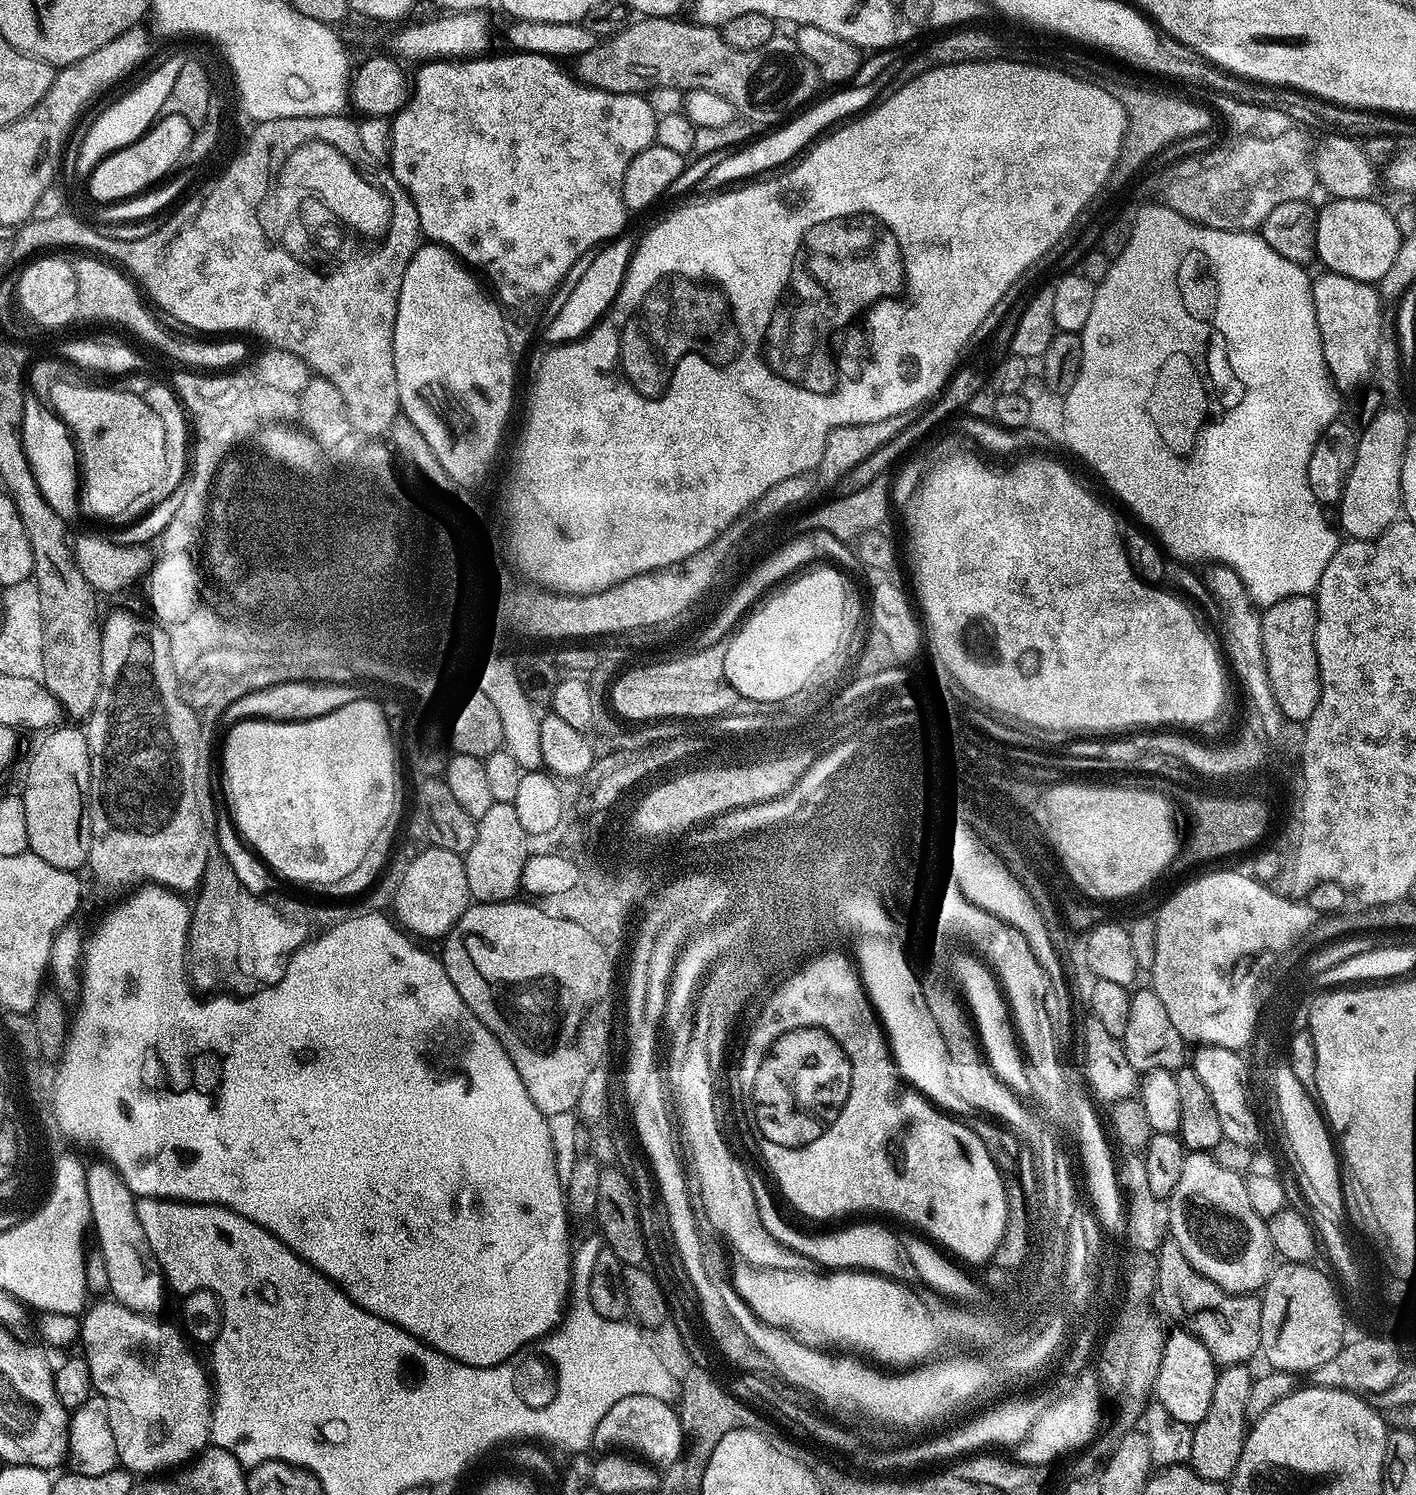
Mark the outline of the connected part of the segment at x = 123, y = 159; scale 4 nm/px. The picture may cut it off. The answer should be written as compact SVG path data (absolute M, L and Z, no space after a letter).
M170 116L158 119L155 124L149 127L146 134L142 134L142 138L138 138L136 148L128 148L128 152L120 152L120 156L112 156L112 160L108 160L108 164L104 164L104 168L100 168L100 172L96 172L96 180L87 180L86 190L98 200L101 205L110 205L113 202L129 200L141 193L149 191L153 186L159 185L165 179L164 175L175 166L176 163L183 161L187 154L187 148L191 144L193 131L190 122L186 122L185 118L178 116Z

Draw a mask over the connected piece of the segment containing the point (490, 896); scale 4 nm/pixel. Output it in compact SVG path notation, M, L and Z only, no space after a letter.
M492 803L486 814L482 815L476 821L477 836L474 838L474 844L470 846L468 852L463 853L462 859L464 869L466 870L466 886L468 895L473 901L482 904L502 904L513 899L512 896L517 891L521 891L523 882L523 868L526 866L530 850L529 834L522 828L521 820L518 818L518 812L513 803Z

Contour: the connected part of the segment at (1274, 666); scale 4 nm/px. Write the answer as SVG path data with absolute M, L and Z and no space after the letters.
M1311 595L1291 596L1263 609L1262 646L1268 681L1280 713L1288 722L1307 722L1320 701L1320 671L1316 661L1316 601Z

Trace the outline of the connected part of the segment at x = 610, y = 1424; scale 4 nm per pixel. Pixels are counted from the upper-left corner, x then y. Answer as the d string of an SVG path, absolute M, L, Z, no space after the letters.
M660 1402L657 1403L655 1406L648 1406L652 1408L628 1408L632 1406L617 1406L612 1409L612 1412L610 1414L606 1414L606 1418L602 1418L602 1422L598 1426L598 1430L596 1431L596 1439L594 1441L595 1447L600 1450L623 1450L625 1453L628 1454L635 1454L637 1457L643 1458L647 1463L653 1465L653 1466L661 1466L660 1464L672 1464L681 1459L682 1453L685 1449L685 1438L683 1434L683 1426L680 1424L680 1418L677 1412L677 1409L673 1407L671 1403L668 1402Z

